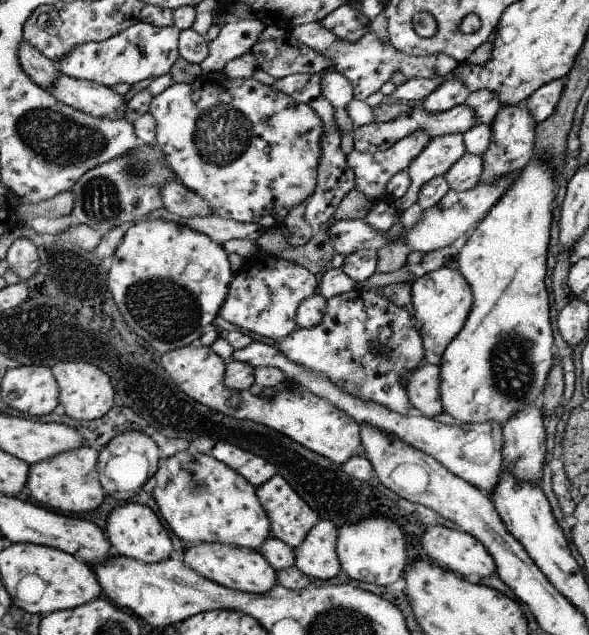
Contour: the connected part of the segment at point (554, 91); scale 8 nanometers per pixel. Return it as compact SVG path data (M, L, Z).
M557 79L538 88L526 99L526 109L537 124L553 114L563 89L561 81Z

